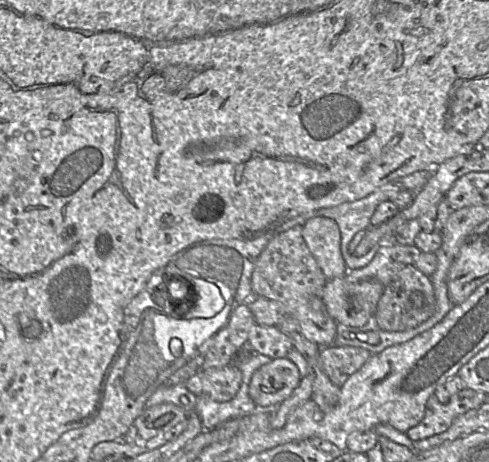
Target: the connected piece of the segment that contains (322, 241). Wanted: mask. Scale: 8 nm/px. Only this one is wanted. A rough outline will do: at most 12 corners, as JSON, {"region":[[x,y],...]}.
{"region":[[313,217],[303,239],[327,280],[345,277],[340,229]]}

